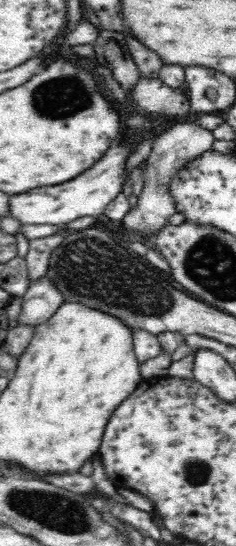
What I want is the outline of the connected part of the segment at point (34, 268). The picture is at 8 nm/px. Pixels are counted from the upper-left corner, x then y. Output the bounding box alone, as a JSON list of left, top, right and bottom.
[25,230,64,282]

